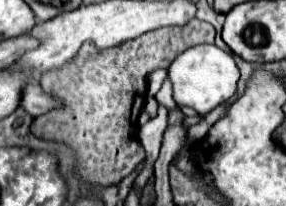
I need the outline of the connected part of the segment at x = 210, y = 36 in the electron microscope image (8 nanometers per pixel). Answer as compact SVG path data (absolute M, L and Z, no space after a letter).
M191 19L183 27L161 27L155 31L147 31L141 37L123 41L123 45L117 45L115 49L105 49L103 53L99 53L91 43L83 45L83 49L79 51L79 57L75 57L75 61L71 61L71 65L65 65L63 69L53 69L51 73L45 73L41 77L43 91L63 99L65 107L53 109L41 117L35 117L31 131L41 139L69 143L77 151L77 157L79 157L79 161L77 161L79 175L85 177L85 181L93 183L93 189L97 189L99 185L119 183L145 159L145 151L143 151L141 143L137 141L137 117L139 117L139 113L145 105L145 97L147 97L147 75L159 67L167 69L171 65L171 61L185 49L203 45L203 43L211 45L213 39L215 39L213 25L199 21L199 19Z

